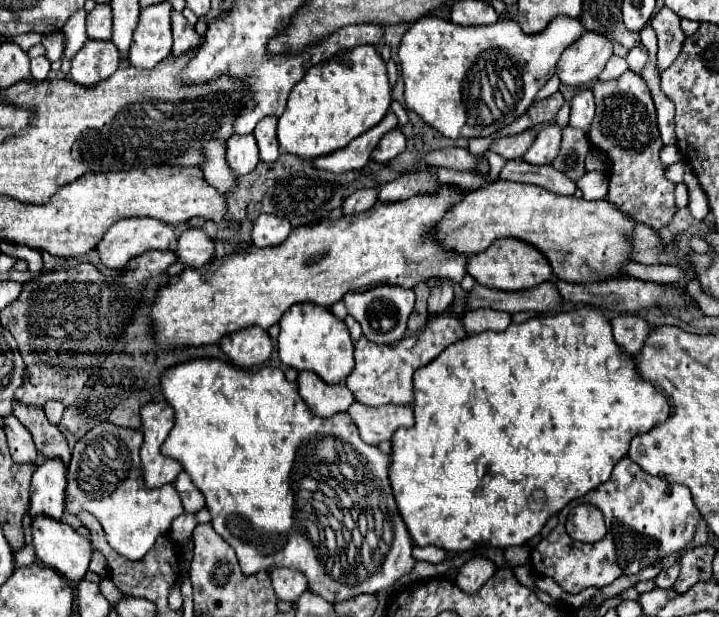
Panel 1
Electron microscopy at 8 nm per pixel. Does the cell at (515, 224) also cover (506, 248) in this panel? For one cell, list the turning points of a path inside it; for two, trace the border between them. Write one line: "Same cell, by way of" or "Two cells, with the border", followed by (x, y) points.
Two cells, with the border (468, 256), (476, 255), (488, 249), (497, 239), (513, 238), (536, 247), (546, 257)

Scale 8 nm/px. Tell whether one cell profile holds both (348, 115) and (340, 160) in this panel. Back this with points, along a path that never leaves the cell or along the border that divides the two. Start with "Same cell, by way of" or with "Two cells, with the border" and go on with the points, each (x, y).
Two cells, with the border (312, 160), (326, 157), (339, 149), (348, 147), (353, 139), (378, 125), (390, 110)

